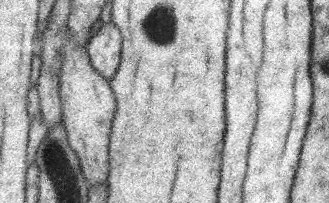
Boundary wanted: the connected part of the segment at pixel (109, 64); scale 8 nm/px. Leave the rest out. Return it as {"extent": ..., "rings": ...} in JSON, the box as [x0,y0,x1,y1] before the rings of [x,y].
{"extent":[86,21,122,78],"rings":[[[112,21],[102,24],[86,47],[93,69],[105,78],[115,77],[122,54],[122,34],[119,28]]]}

